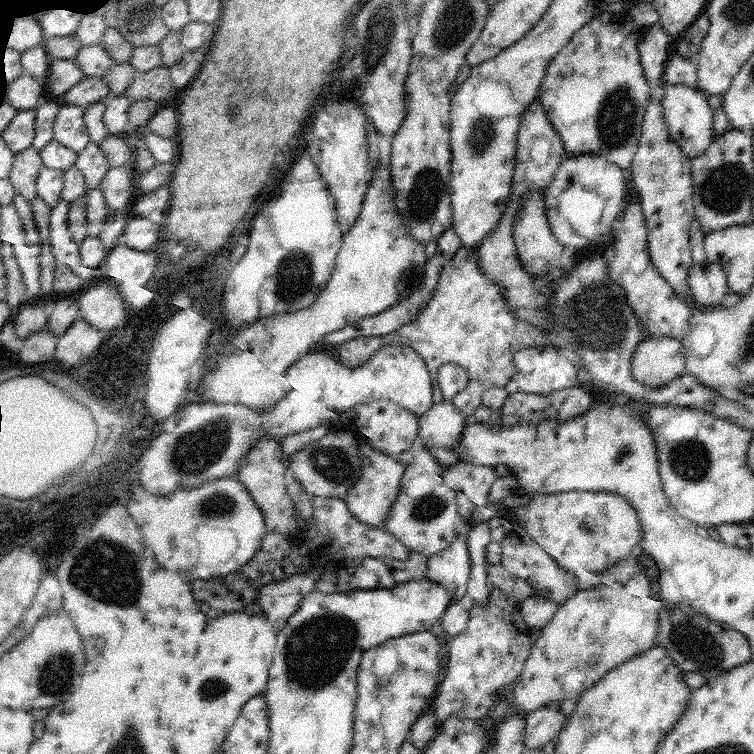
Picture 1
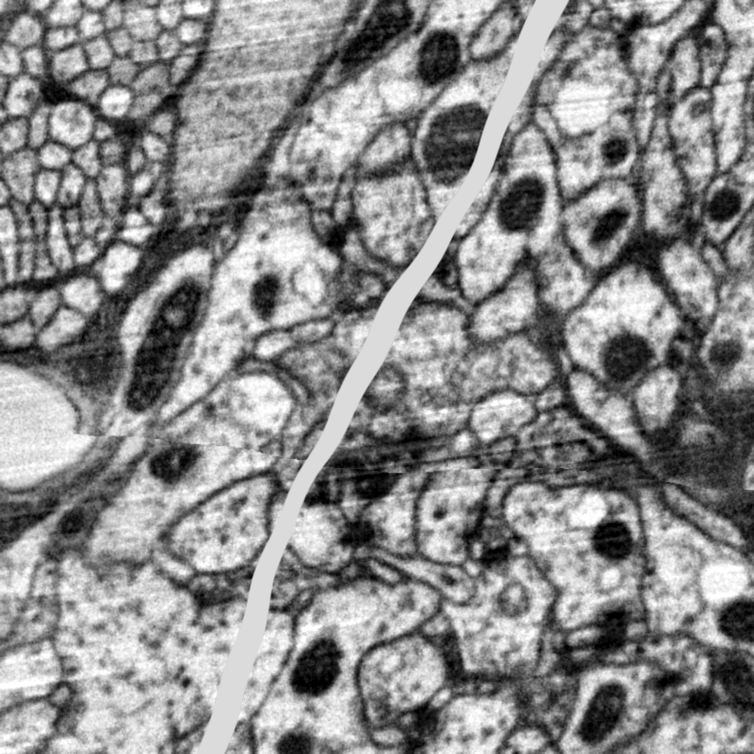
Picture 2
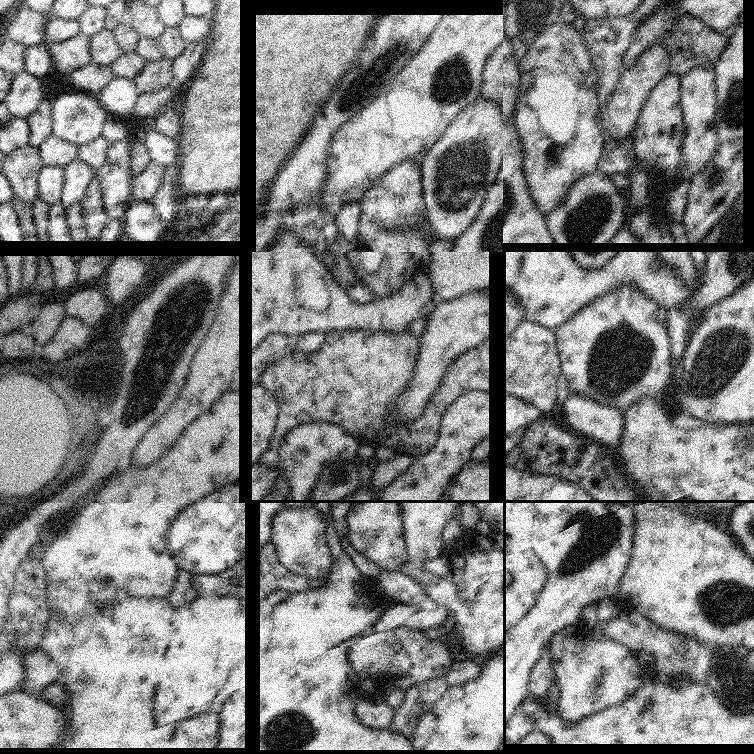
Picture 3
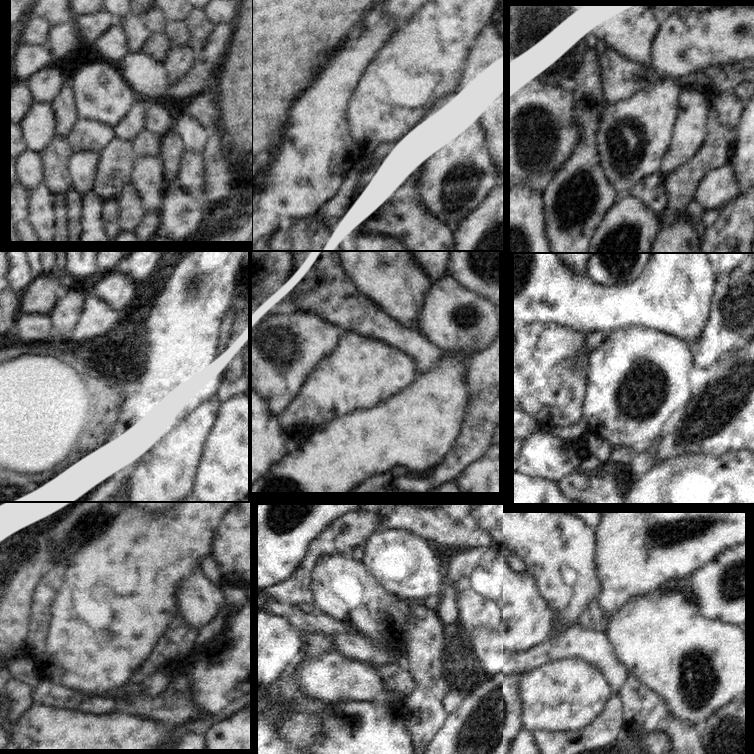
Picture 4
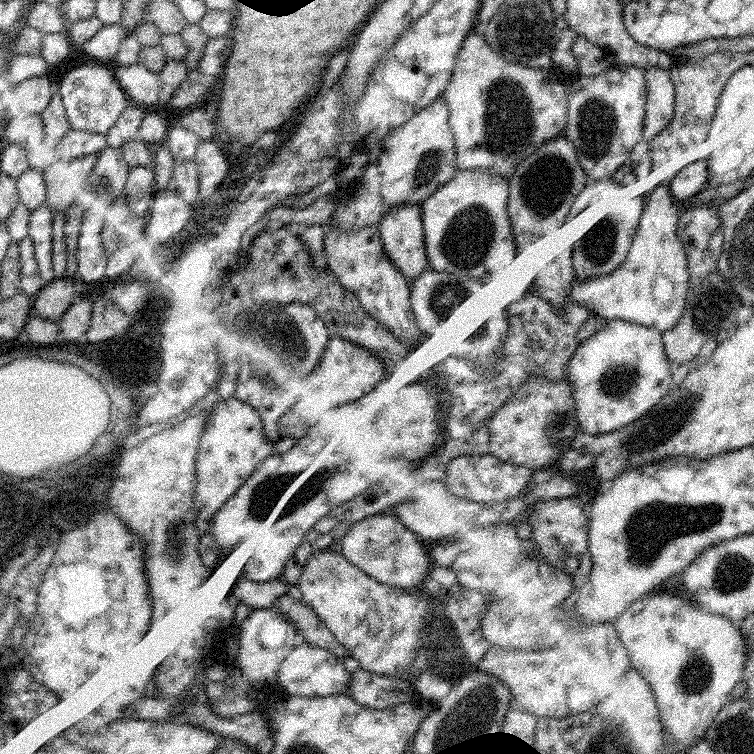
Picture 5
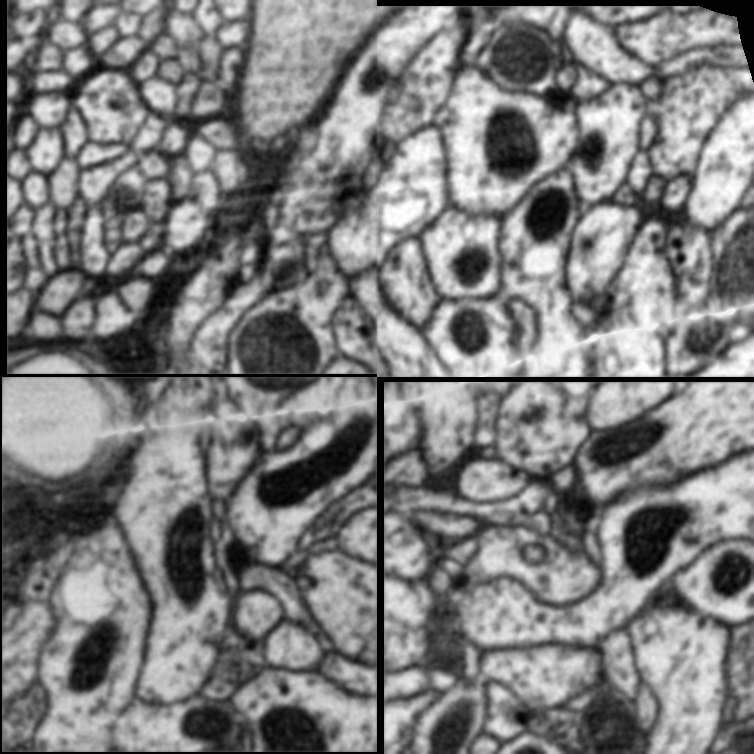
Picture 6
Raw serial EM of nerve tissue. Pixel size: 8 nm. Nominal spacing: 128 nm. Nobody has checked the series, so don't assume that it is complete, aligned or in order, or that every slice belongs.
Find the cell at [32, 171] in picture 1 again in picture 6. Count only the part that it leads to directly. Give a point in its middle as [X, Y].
[64, 183]

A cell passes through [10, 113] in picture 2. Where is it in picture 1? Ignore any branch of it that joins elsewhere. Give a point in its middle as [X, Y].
[23, 92]

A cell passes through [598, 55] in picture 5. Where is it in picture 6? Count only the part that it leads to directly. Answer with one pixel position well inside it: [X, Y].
[589, 85]

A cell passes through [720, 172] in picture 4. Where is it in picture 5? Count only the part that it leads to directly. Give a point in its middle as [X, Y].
[688, 181]

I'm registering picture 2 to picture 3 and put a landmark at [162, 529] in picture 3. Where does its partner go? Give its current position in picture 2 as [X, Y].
[181, 529]

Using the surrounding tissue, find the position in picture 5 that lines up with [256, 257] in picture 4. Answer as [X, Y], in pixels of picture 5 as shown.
[251, 258]

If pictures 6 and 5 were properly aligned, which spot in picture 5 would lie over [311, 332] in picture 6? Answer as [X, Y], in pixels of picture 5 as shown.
[300, 323]

